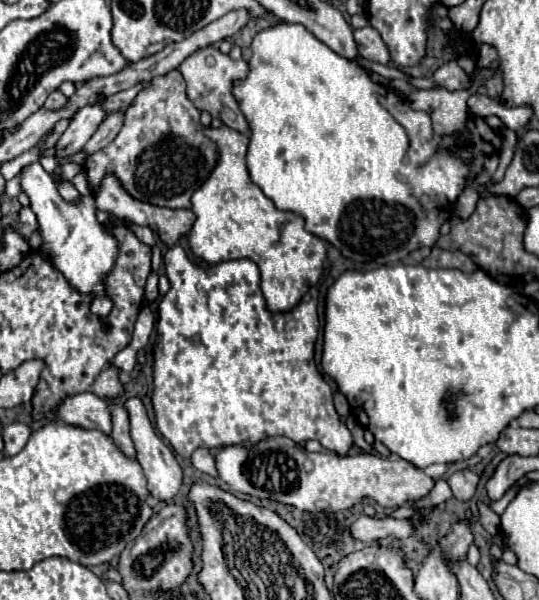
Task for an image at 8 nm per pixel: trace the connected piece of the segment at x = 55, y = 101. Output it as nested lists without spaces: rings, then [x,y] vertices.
[[[53,91],[49,97],[47,97],[47,101],[45,101],[45,109],[49,110],[58,110],[65,106],[67,102],[67,98],[61,93],[61,91]]]

